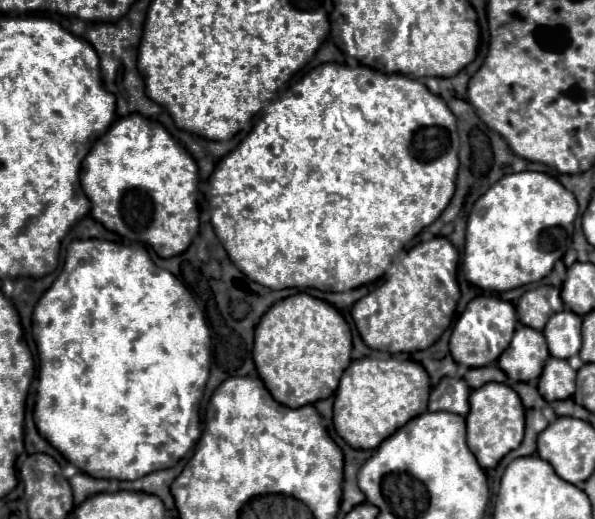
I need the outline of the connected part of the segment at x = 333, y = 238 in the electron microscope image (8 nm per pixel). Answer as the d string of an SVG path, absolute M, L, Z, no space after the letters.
M320 64L310 74L306 74L300 82L290 86L278 100L268 102L252 120L252 130L248 136L228 152L216 166L210 176L210 192L203 205L210 215L211 225L216 230L222 246L226 248L230 260L242 270L250 280L272 288L316 288L324 292L346 292L358 288L362 284L376 282L392 258L418 234L422 228L430 226L442 210L448 206L454 194L454 182L458 172L458 132L456 118L450 112L448 104L432 94L422 82L410 80L402 74L384 74L363 65L350 67L346 64Z

